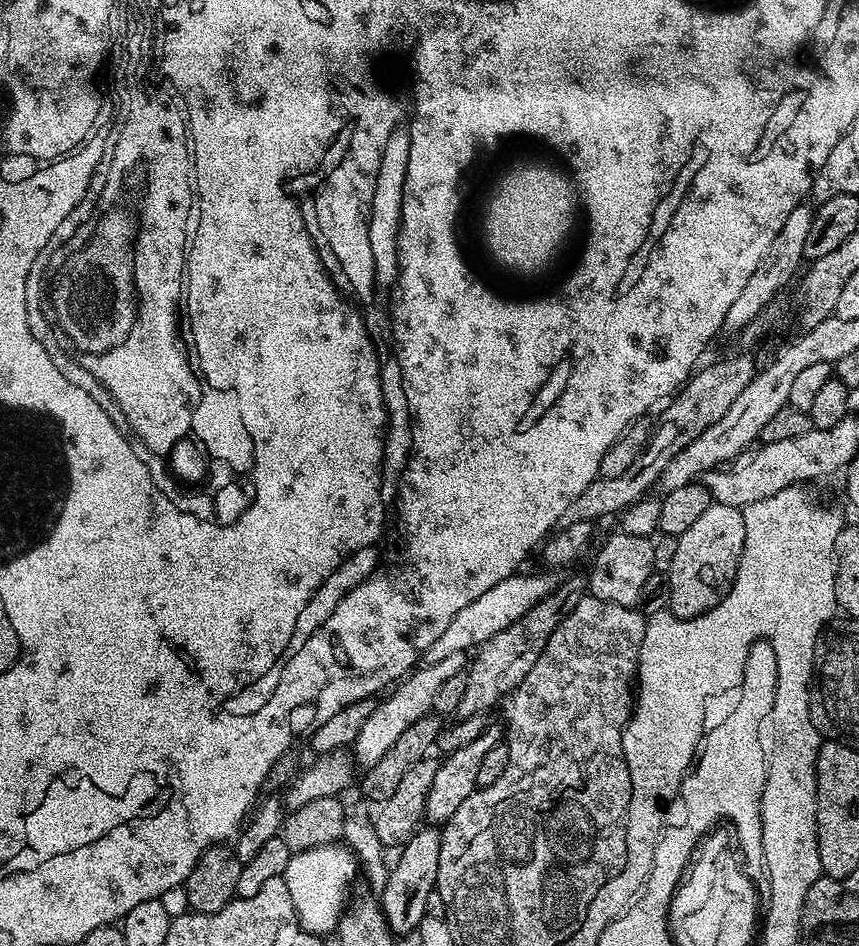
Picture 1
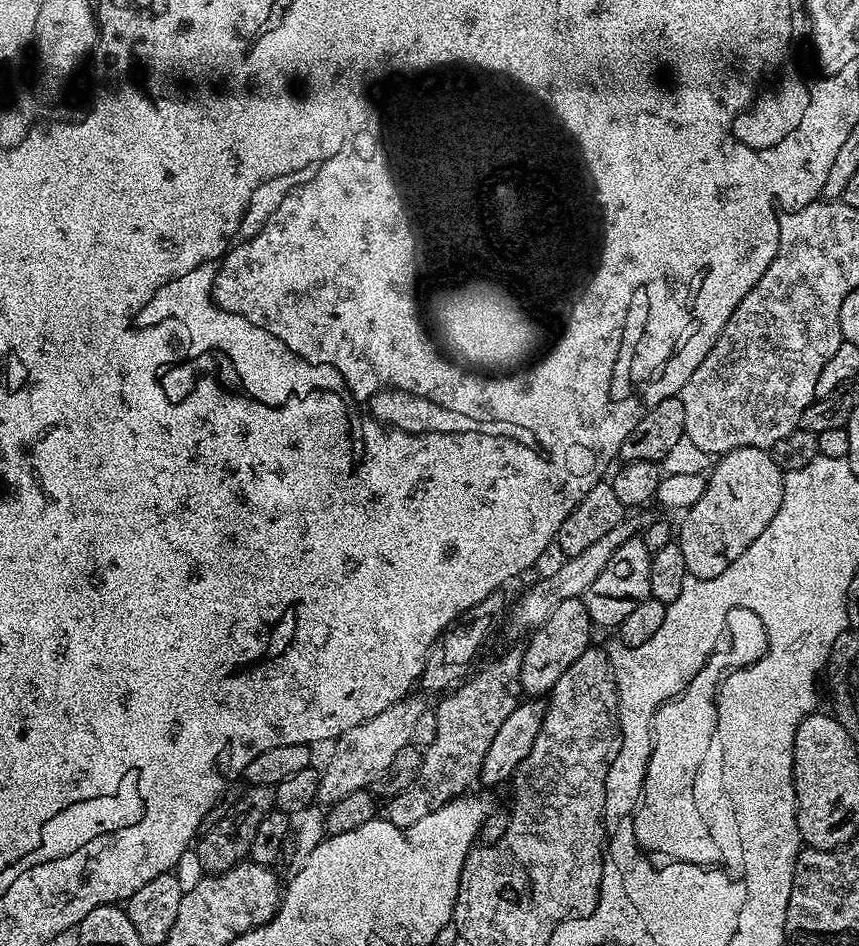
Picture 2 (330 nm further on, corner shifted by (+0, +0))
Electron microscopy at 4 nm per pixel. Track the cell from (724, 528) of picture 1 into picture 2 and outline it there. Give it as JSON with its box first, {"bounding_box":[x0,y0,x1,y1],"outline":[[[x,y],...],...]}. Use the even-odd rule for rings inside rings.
{"bounding_box":[678,448,784,580],"outline":[[[735,448],[723,453],[706,477],[705,493],[683,513],[684,521],[680,528],[678,524],[678,543],[682,558],[686,558],[688,574],[703,580],[722,574],[722,570],[726,570],[726,566],[738,559],[752,545],[754,538],[770,526],[774,514],[778,514],[778,506],[782,506],[784,493],[784,473],[774,462],[771,451],[763,448]]]}

